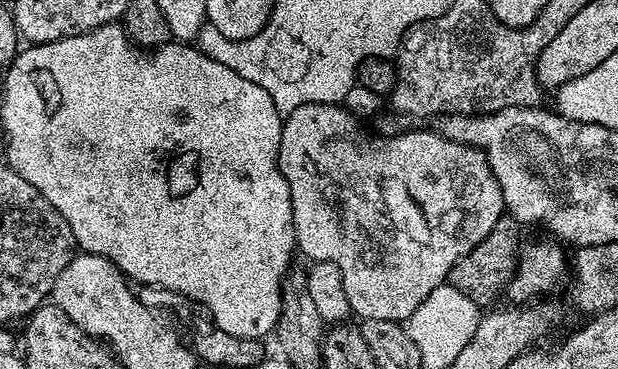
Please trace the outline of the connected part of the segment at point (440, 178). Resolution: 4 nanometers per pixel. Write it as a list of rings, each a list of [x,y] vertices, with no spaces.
[[[309,103],[297,107],[297,111],[286,114],[279,148],[279,170],[285,183],[289,183],[289,195],[293,203],[295,244],[298,252],[300,254],[303,252],[308,257],[308,262],[337,263],[337,271],[341,271],[341,283],[345,283],[345,299],[349,299],[349,307],[356,318],[359,316],[363,321],[385,319],[403,323],[409,315],[413,315],[413,311],[417,311],[417,307],[421,307],[421,303],[425,303],[429,291],[433,291],[450,278],[453,263],[469,255],[469,251],[473,251],[473,247],[477,247],[477,243],[481,243],[481,239],[485,239],[485,235],[493,231],[497,219],[505,213],[503,196],[501,187],[489,167],[487,156],[472,145],[462,145],[449,140],[438,131],[430,133],[427,129],[419,129],[416,133],[399,133],[396,137],[370,137],[359,125],[362,125],[360,118],[354,117],[339,103],[334,105]]]

